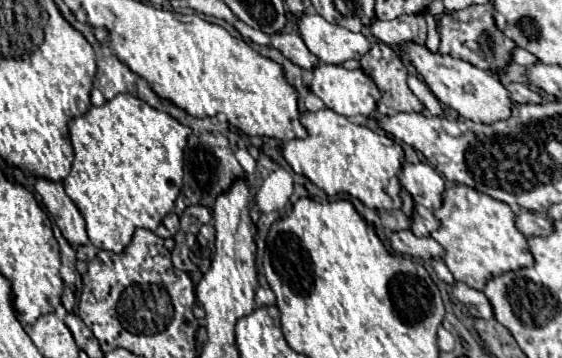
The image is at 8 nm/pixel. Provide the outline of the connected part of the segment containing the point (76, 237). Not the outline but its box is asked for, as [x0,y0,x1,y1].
[35,178,89,246]

